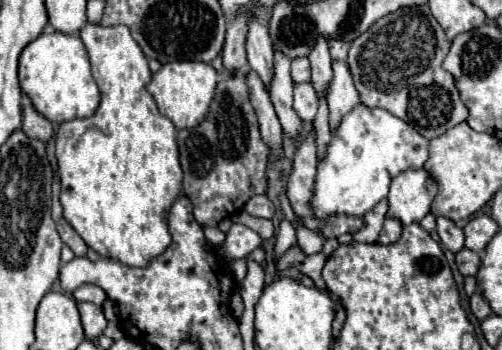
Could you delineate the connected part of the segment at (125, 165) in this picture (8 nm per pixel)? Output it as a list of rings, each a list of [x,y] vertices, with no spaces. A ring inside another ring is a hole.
[[[88,22],[80,28],[80,38],[90,54],[92,74],[100,90],[100,106],[94,116],[68,120],[60,124],[56,132],[56,160],[62,182],[60,202],[64,206],[64,218],[100,256],[120,260],[126,266],[146,266],[154,256],[162,254],[172,240],[166,216],[182,188],[176,128],[158,112],[152,94],[146,90],[152,72],[142,48],[130,36],[126,26]]]

